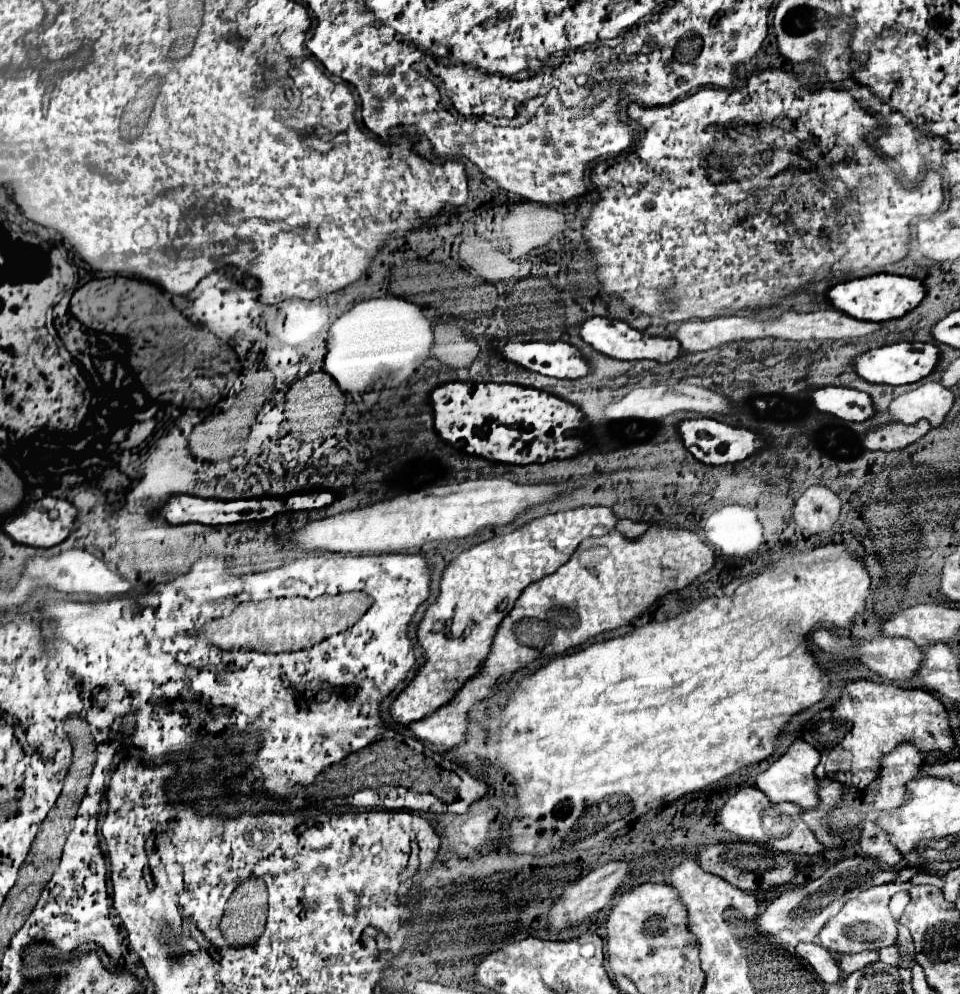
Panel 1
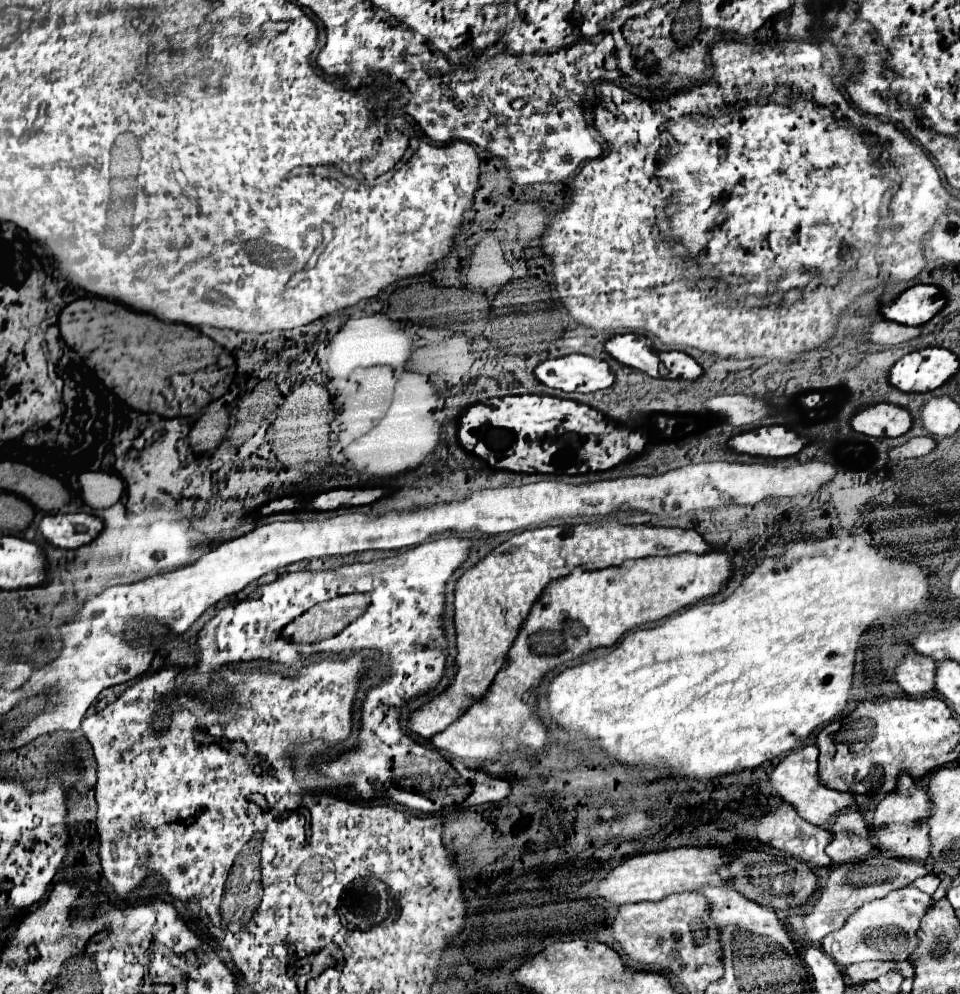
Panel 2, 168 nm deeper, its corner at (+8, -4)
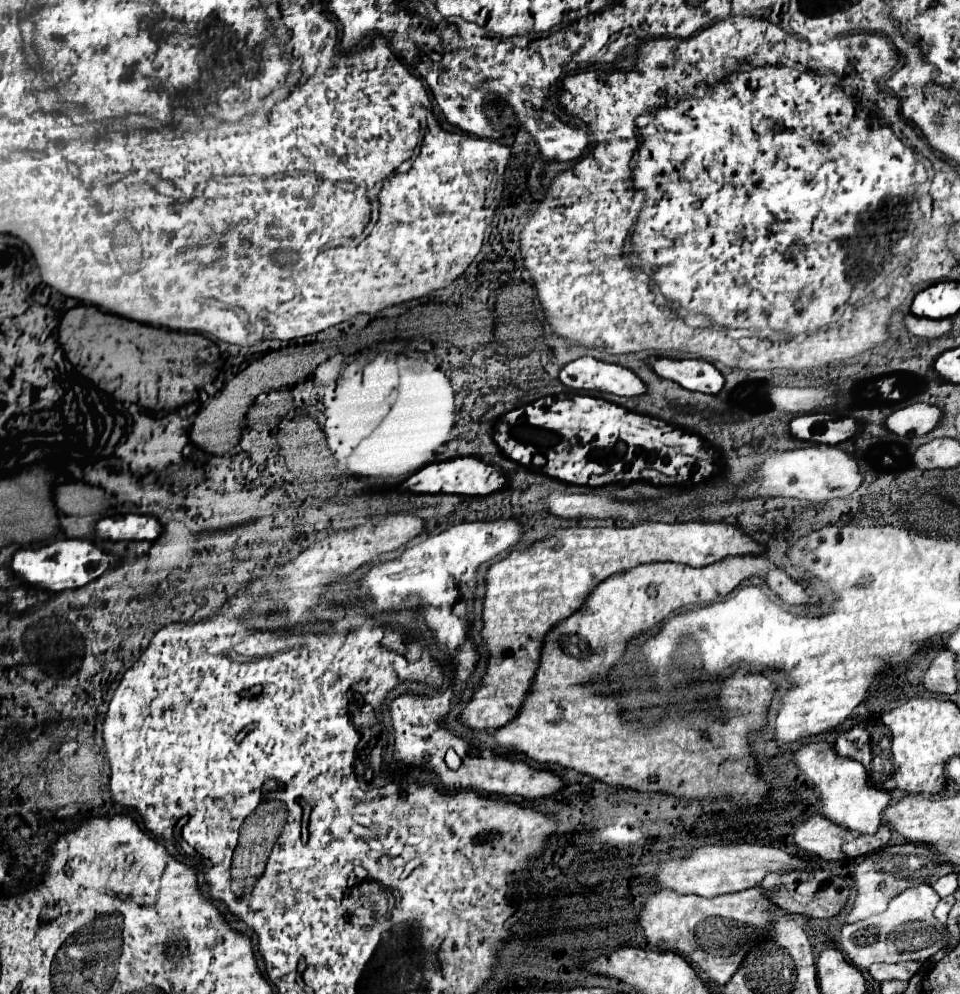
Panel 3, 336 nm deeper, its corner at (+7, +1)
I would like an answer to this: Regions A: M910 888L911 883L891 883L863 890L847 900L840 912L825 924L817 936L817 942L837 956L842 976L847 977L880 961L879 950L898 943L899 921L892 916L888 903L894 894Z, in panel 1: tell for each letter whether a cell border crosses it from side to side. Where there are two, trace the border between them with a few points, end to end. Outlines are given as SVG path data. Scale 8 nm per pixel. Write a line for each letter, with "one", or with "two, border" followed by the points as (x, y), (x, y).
A: two, border (878, 951), (864, 950), (862, 952), (844, 953), (837, 956)

